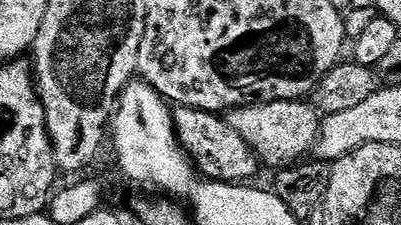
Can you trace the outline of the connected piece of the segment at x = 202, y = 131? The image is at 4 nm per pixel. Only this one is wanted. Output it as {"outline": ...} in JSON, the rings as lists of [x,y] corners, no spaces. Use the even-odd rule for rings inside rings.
{"outline":[[[177,107],[172,113],[172,125],[176,128],[176,136],[189,160],[196,166],[196,171],[205,179],[220,180],[223,184],[239,184],[252,182],[262,172],[260,159],[246,144],[246,138],[230,126],[223,115],[197,108]]]}

